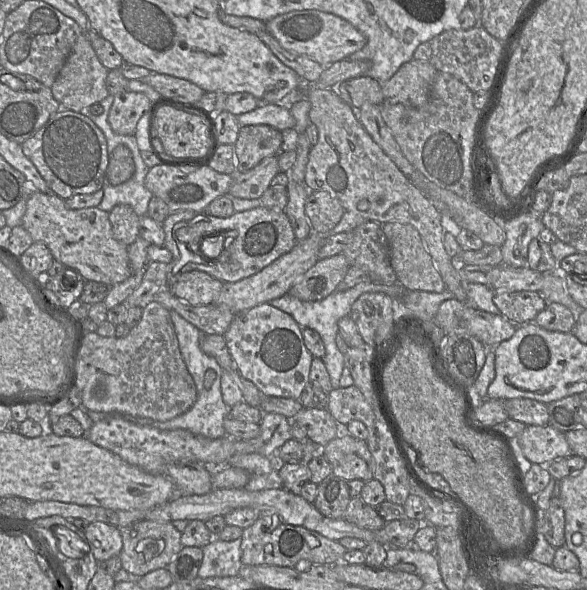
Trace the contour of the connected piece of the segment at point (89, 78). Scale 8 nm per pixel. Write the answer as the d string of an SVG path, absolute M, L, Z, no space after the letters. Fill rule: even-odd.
M85 32L76 40L63 68L51 87L52 94L61 109L81 111L87 107L100 103L108 95L106 78L109 70L98 59Z

